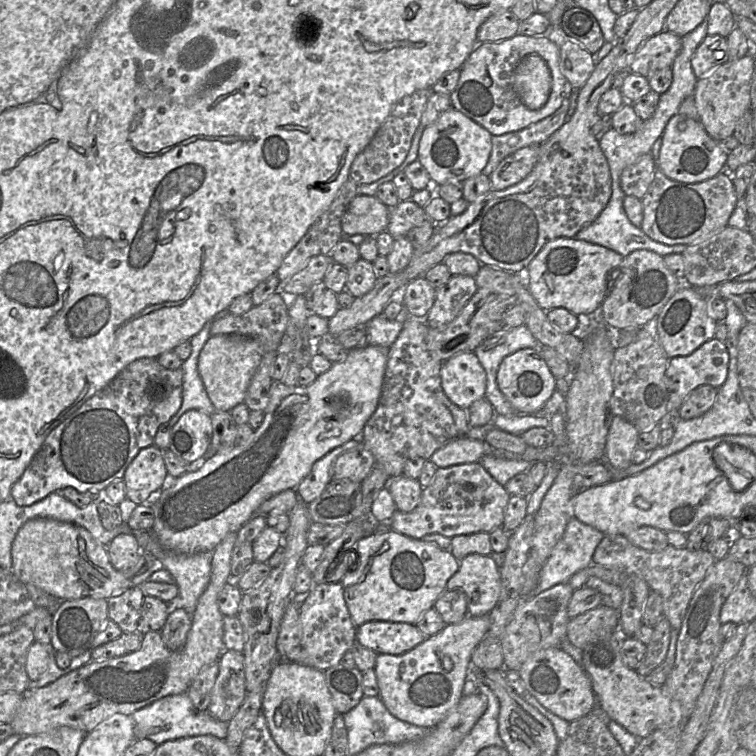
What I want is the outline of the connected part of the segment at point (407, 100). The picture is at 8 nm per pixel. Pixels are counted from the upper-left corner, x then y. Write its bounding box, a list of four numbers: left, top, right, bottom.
[349,87,434,185]

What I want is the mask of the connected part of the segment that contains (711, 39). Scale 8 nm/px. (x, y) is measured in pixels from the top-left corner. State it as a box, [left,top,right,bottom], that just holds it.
[691,35,729,78]

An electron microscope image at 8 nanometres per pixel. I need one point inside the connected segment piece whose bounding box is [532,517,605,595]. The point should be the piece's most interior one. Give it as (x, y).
(574, 551)

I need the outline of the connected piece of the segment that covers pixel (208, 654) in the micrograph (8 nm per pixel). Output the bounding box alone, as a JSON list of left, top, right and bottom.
[9,532,237,736]

